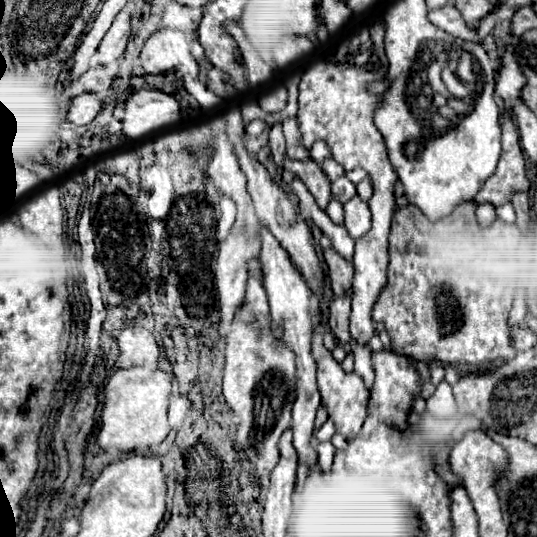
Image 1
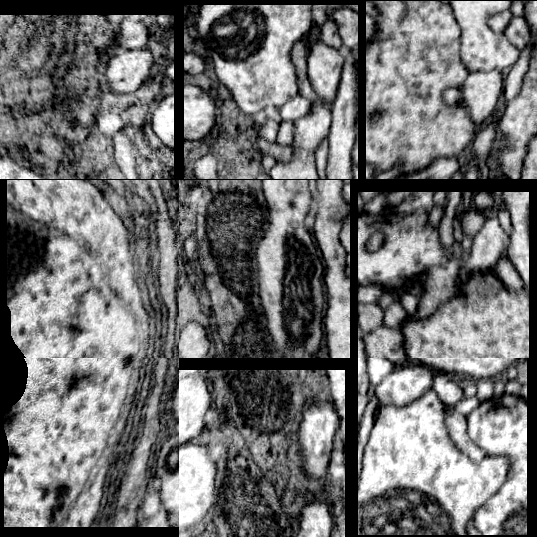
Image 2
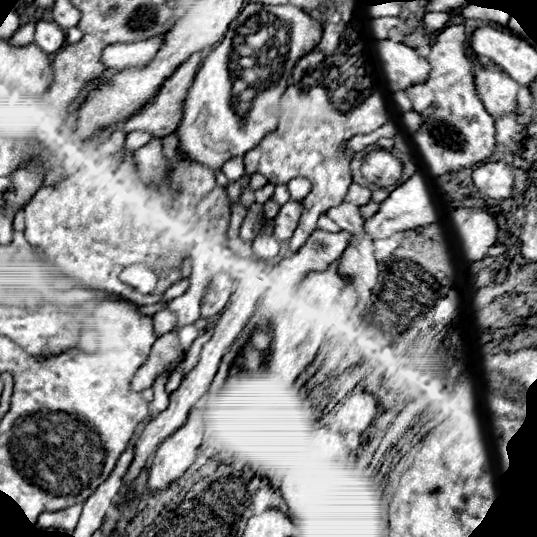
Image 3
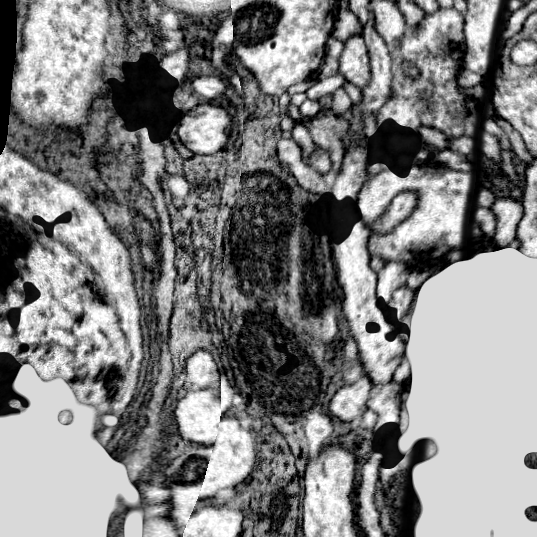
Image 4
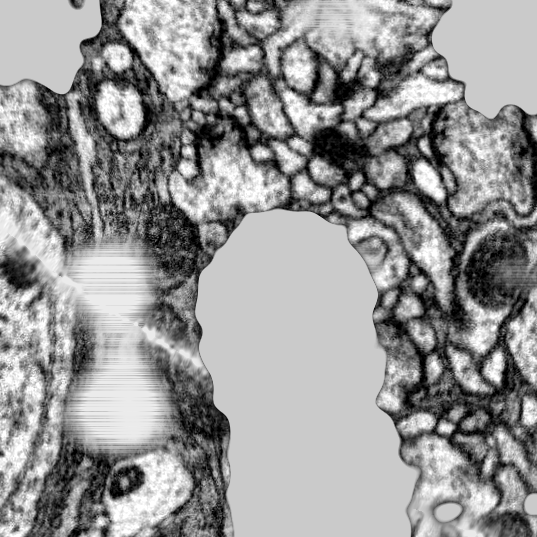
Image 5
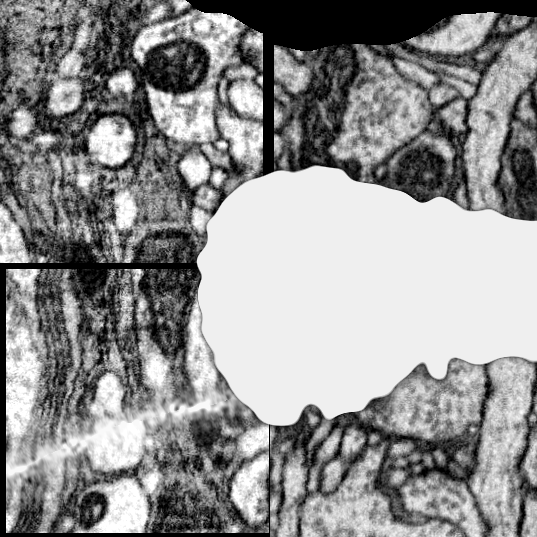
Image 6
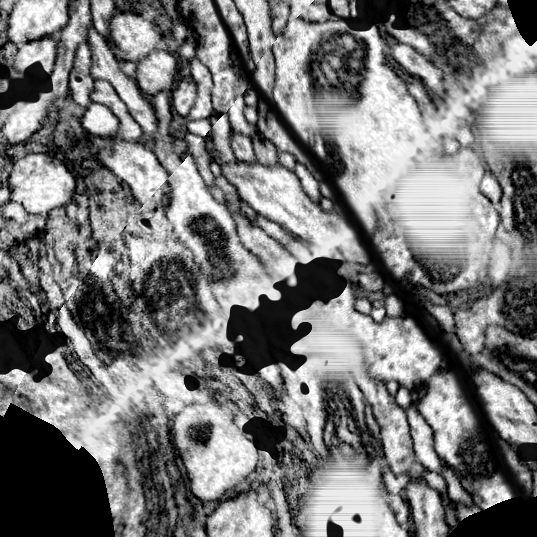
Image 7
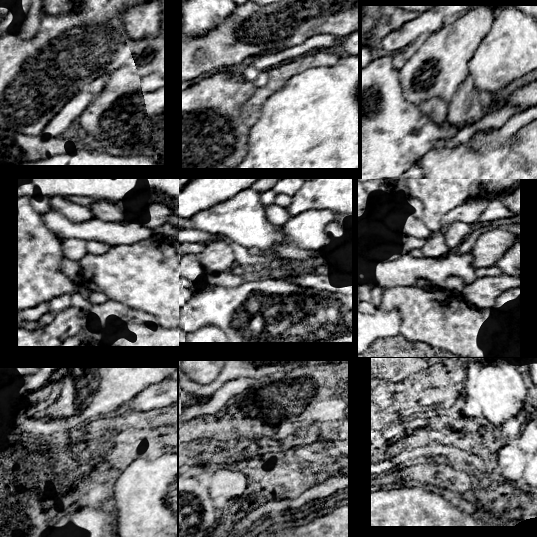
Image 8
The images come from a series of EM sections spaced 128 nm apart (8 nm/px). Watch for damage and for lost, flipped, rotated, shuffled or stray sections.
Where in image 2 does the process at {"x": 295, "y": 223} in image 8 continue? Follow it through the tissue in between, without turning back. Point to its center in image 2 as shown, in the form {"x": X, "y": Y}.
{"x": 375, "y": 206}

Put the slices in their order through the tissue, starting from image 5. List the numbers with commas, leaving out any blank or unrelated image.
5, 4, 2, 6, 3, 1, 7, 8

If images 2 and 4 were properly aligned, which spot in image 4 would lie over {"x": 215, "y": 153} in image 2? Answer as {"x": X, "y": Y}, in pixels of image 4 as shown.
{"x": 217, "y": 164}

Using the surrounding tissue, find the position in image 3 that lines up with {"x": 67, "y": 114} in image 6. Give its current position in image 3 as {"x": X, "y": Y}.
{"x": 508, "y": 235}

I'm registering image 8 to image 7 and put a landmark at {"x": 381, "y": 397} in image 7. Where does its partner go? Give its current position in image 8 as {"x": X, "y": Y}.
{"x": 112, "y": 304}

